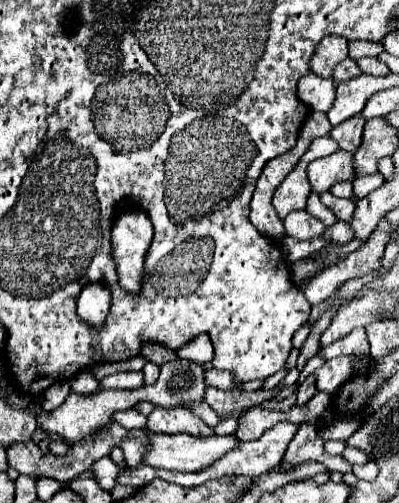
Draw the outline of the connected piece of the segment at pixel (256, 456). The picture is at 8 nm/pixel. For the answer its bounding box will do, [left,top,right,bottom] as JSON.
[118,423,298,487]

